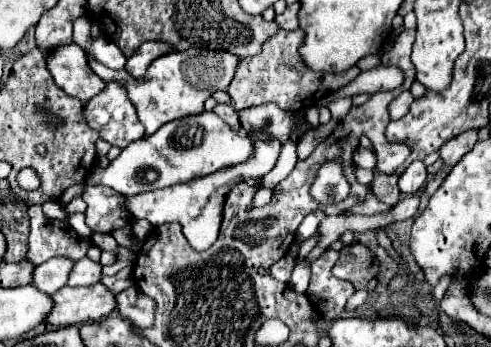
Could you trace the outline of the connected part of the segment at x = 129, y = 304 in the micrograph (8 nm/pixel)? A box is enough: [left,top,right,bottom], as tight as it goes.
[116,285,154,327]

